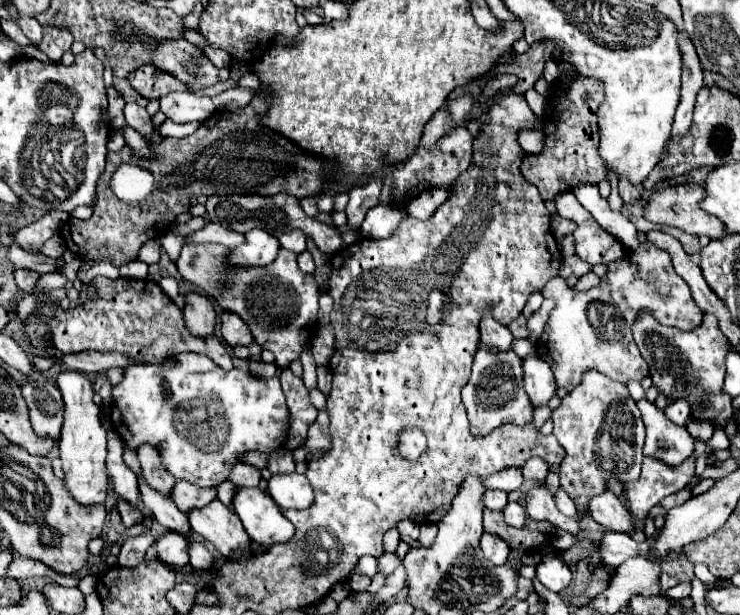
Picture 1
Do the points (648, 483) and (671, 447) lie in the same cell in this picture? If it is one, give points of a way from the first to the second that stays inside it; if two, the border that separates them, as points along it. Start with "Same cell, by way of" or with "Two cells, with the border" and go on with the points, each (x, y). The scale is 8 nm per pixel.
Two cells, with the border (643, 456), (660, 458), (660, 461), (665, 461), (668, 465), (680, 465), (690, 455), (693, 455), (693, 439)

